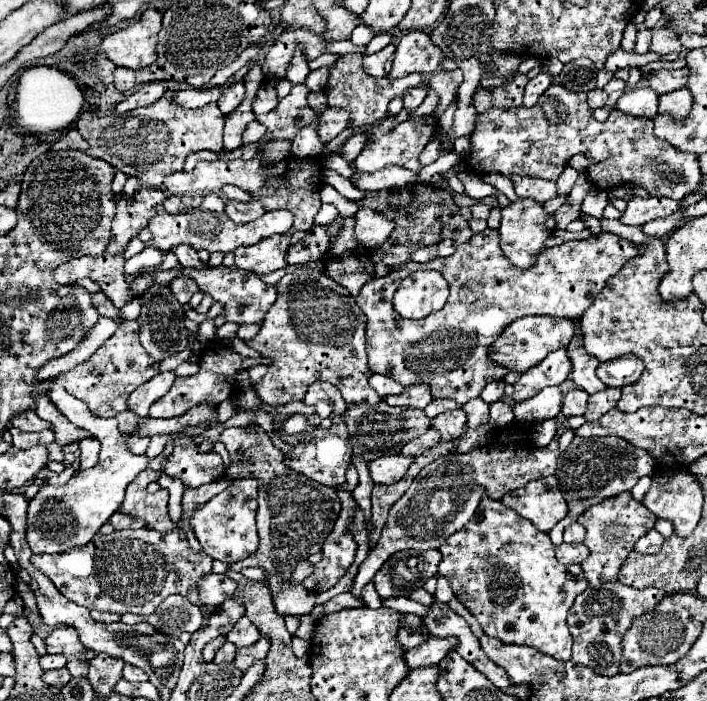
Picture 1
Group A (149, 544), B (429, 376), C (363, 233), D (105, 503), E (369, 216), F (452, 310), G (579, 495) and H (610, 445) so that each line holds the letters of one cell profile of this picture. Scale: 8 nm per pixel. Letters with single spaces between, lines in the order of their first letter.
A
B F
C E
D
G H

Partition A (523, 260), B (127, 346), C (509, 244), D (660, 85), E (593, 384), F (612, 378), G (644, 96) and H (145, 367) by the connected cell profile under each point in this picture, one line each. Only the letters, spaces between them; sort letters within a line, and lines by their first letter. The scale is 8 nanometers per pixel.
A C
B H
D
E
F
G

